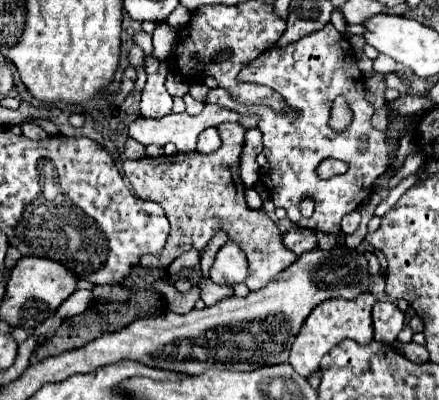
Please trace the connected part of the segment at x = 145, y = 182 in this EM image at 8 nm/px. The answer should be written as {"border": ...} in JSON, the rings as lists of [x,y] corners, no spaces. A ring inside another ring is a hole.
{"border":[[[220,123],[222,147],[216,153],[176,153],[172,157],[144,157],[138,161],[124,161],[124,175],[130,179],[136,195],[142,201],[158,203],[168,221],[170,235],[164,249],[158,255],[144,255],[140,263],[144,267],[168,267],[180,253],[196,249],[204,251],[210,237],[224,227],[230,233],[230,241],[236,241],[248,257],[248,274],[245,284],[250,291],[258,291],[282,269],[296,261],[296,255],[282,245],[282,233],[278,225],[268,219],[266,213],[248,209],[244,199],[244,185],[234,185],[232,167],[240,165],[240,153],[244,145],[246,129],[236,123]]]}

